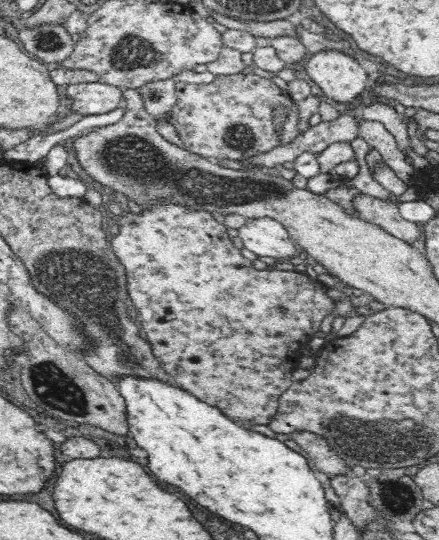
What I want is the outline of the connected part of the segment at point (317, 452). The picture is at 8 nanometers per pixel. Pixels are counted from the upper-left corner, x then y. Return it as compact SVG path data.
M309 431L291 433L289 437L305 451L306 459L314 463L320 472L329 476L349 473L347 462L333 449L326 438Z

